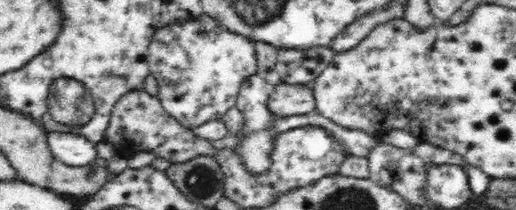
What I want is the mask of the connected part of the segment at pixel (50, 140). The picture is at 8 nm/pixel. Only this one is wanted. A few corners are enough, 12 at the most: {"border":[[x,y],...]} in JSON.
{"border":[[47,131],[53,157],[89,164],[96,143],[77,132]]}

